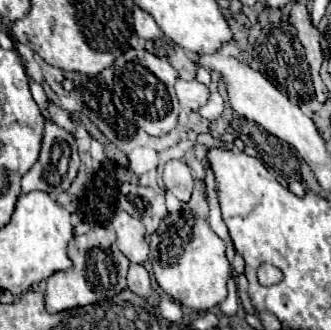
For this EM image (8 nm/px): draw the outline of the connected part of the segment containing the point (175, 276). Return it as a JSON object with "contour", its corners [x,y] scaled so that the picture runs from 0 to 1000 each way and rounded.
{"contour":[[[565,630],[535,648],[511,648],[480,685],[480,788],[462,794],[462,830],[474,861],[517,903],[577,939],[619,945],[686,903],[686,848],[698,836],[698,794],[680,770],[680,727],[668,727],[625,667],[583,655]]]}

